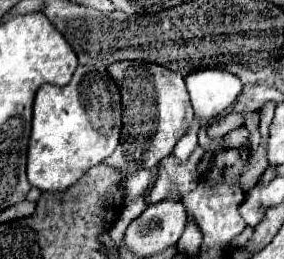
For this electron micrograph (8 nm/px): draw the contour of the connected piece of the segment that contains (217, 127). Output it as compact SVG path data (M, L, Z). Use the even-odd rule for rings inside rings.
M225 116L223 120L219 120L219 122L213 122L211 126L209 126L209 130L207 130L207 134L211 136L211 138L219 138L219 136L225 136L227 132L231 132L233 128L239 128L239 126L243 126L243 124L239 124L239 122L243 122L243 116Z

